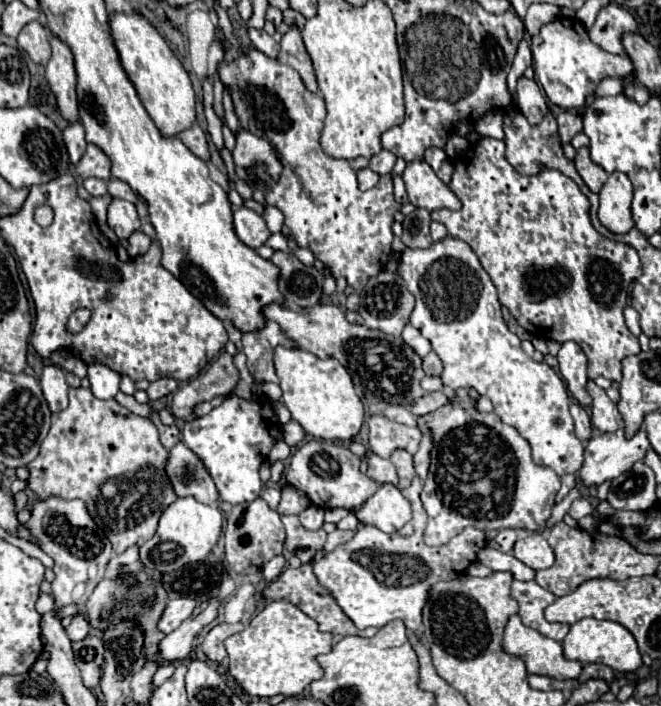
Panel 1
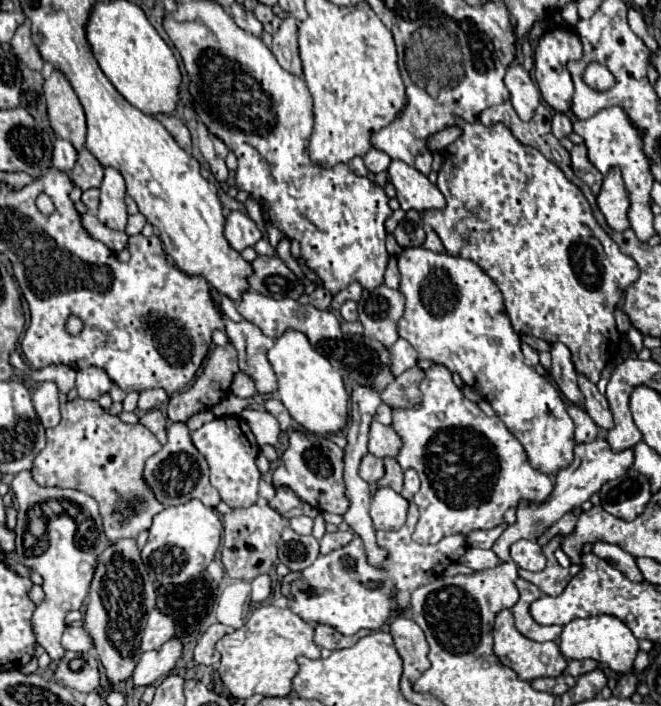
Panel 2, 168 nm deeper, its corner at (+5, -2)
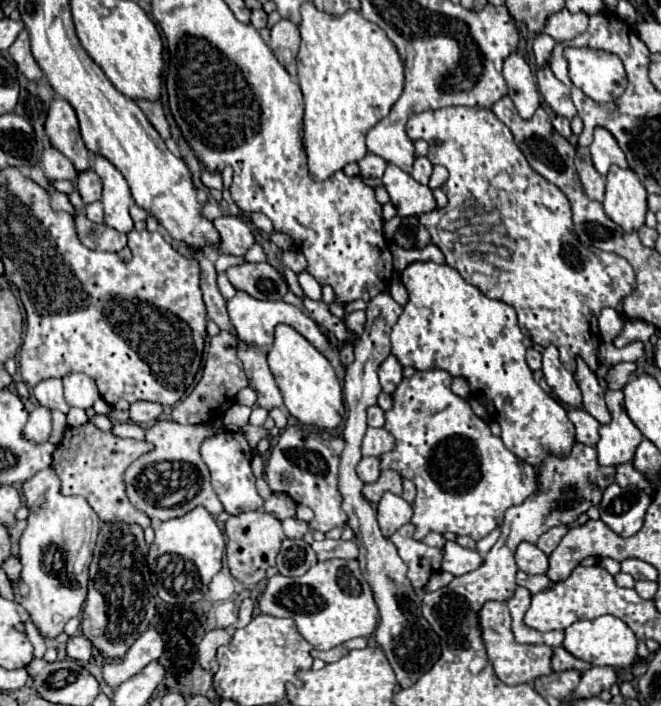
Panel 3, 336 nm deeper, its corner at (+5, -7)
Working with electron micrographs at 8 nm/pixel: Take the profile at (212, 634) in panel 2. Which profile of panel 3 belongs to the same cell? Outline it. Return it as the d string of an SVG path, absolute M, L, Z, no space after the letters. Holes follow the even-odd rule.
M213 629L209 631L201 643L199 643L199 663L203 669L209 671L217 671L217 659L215 659L215 651L221 645L227 645L231 641L231 633L225 629Z

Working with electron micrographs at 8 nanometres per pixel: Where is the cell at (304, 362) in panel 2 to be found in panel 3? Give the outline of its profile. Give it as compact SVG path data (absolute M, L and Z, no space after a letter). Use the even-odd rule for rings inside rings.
M277 325L275 341L267 353L269 369L275 383L283 395L287 411L305 425L315 425L319 429L335 429L345 413L341 383L331 367L331 363L293 327Z

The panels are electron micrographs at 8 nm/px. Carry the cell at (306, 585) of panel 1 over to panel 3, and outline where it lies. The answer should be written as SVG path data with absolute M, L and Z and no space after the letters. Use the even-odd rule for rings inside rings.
M339 645L339 647L335 647L335 649L329 649L329 651L311 651L311 655L313 657L317 657L317 659L321 659L321 661L325 661L325 663L335 663L335 661L339 661L343 655L347 655L349 653L349 649L345 649L343 645Z

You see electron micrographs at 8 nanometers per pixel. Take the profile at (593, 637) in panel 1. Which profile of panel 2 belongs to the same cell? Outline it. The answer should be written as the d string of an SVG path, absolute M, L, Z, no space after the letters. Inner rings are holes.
M591 616L591 618L585 618L585 620L573 620L569 622L565 628L563 628L563 634L561 634L561 644L559 644L563 656L567 660L585 660L585 658L591 658L591 660L597 660L599 664L605 664L609 666L613 672L629 672L633 668L633 660L639 652L639 646L637 646L637 638L631 634L631 630L615 616Z

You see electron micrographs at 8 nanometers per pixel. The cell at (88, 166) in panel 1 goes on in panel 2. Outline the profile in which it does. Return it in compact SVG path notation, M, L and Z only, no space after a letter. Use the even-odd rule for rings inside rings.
M83 148L79 152L79 160L77 160L75 168L69 172L69 178L75 186L79 186L83 190L97 188L103 182L103 166L87 148Z

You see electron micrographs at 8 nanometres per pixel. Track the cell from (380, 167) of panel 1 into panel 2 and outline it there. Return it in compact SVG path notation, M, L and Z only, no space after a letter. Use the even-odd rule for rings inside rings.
M371 148L371 150L363 156L363 160L365 160L367 170L369 170L369 172L373 172L373 174L385 172L385 170L389 168L389 164L391 164L391 158L389 158L385 152L377 150L377 148Z

